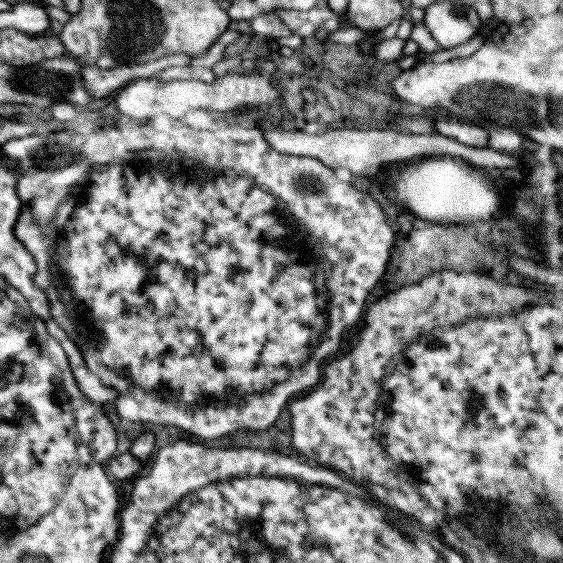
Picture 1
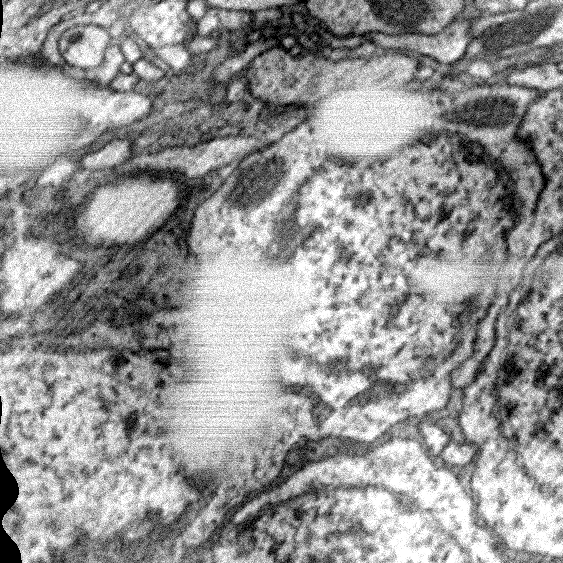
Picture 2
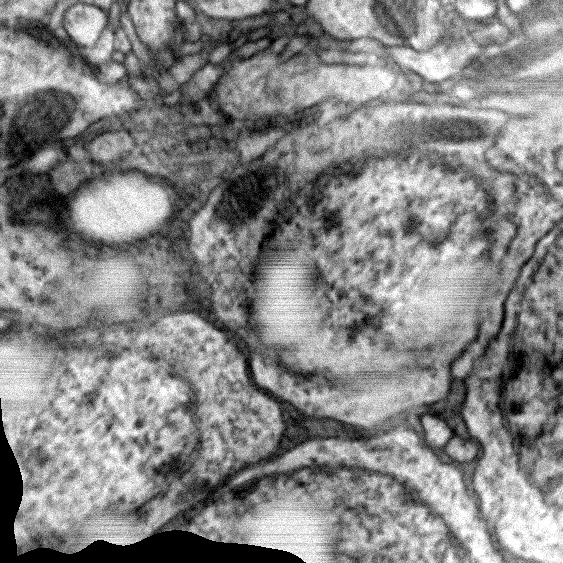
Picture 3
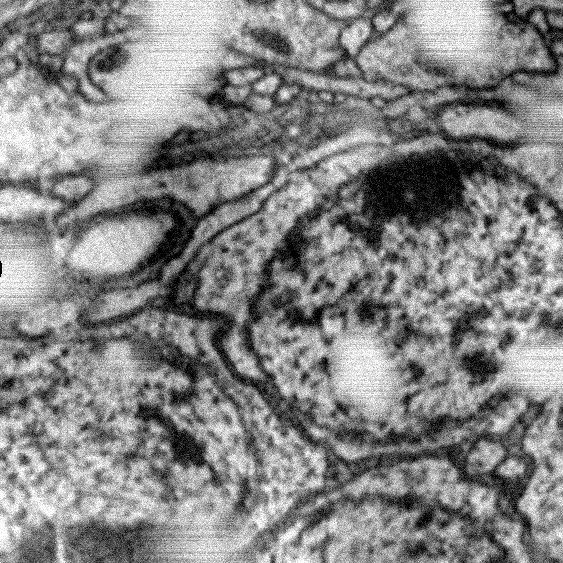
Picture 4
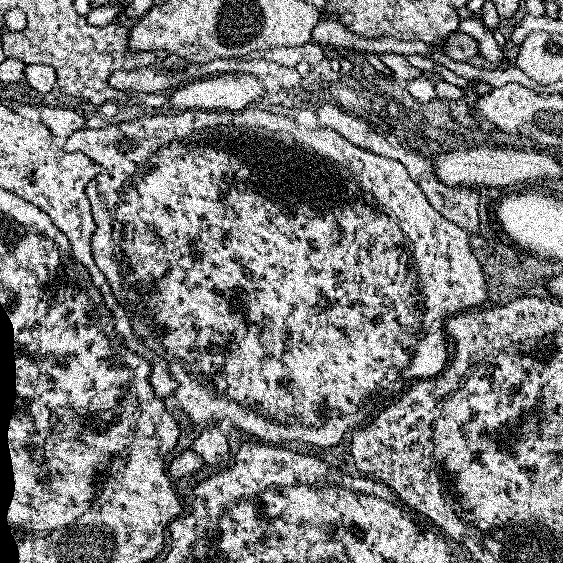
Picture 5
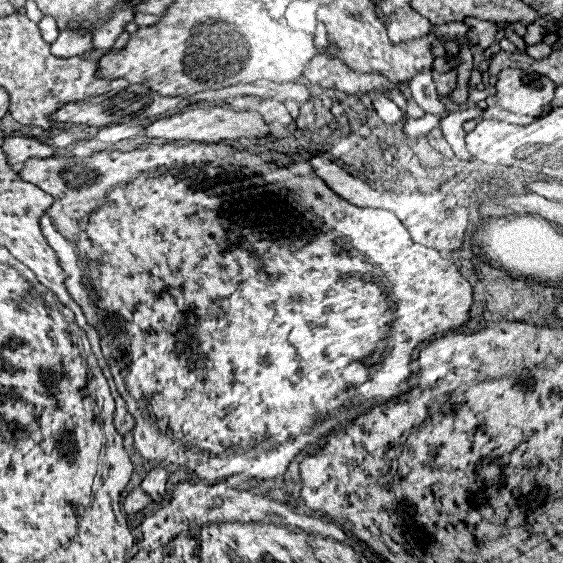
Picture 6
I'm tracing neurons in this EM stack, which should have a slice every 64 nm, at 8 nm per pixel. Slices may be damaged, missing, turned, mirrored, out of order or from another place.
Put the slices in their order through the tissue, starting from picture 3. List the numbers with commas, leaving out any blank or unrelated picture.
3, 2, 1, 6, 5, 4

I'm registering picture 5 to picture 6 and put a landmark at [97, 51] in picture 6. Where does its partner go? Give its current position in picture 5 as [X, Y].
[137, 18]

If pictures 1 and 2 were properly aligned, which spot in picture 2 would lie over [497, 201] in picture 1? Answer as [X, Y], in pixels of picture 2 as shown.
[72, 232]

